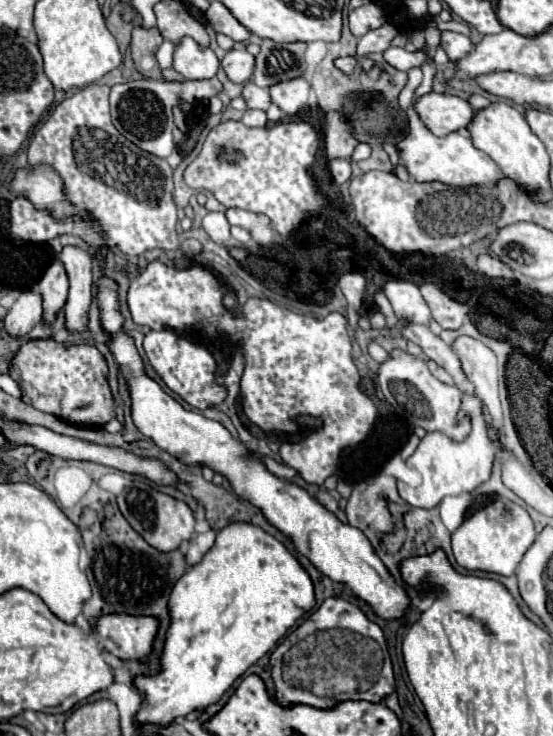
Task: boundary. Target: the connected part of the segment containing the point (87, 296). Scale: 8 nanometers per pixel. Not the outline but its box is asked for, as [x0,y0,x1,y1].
[60,247,92,333]

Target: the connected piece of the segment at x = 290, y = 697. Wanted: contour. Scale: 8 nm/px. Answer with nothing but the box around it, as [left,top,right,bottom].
[270,597,396,707]

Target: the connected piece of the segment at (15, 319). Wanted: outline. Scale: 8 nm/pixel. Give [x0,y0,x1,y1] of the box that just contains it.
[4,291,42,337]

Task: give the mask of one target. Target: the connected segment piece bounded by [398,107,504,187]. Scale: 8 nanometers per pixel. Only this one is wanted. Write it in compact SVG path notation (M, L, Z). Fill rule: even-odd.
M408 107L406 113L410 129L408 137L398 143L398 153L406 161L406 169L414 181L440 181L452 187L472 187L472 185L490 185L504 179L498 165L484 151L478 151L472 145L468 133L454 131L446 137L436 137L426 129L414 107Z

